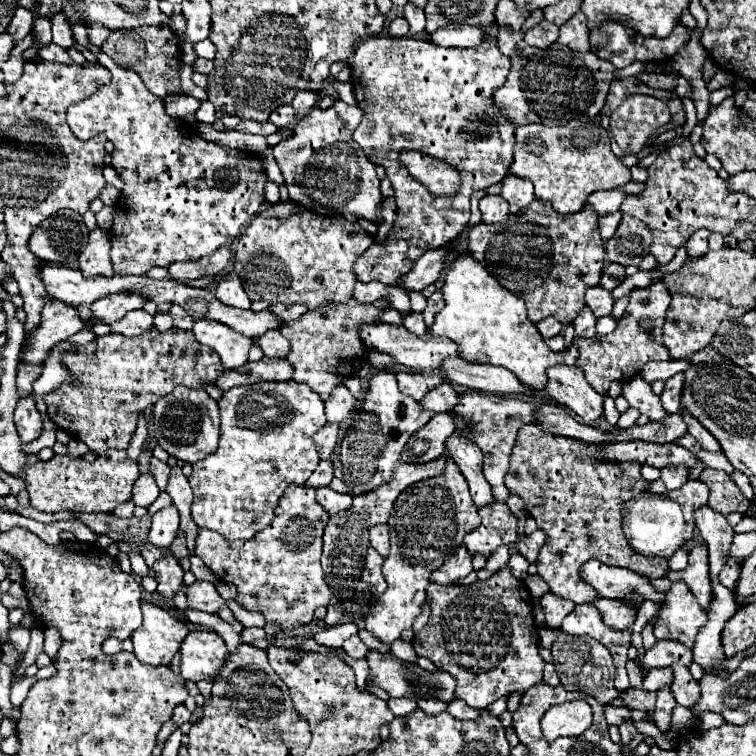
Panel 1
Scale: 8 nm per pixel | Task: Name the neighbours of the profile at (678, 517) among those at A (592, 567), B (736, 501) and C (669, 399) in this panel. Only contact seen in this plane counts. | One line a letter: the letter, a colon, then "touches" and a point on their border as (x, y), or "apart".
A: apart
B: touches (708, 490)
C: apart

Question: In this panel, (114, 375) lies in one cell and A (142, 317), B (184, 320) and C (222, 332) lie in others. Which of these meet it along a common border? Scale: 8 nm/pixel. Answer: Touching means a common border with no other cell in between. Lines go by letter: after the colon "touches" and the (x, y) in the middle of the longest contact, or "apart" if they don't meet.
A: touches (132, 335)
B: touches (182, 328)
C: touches (210, 348)

